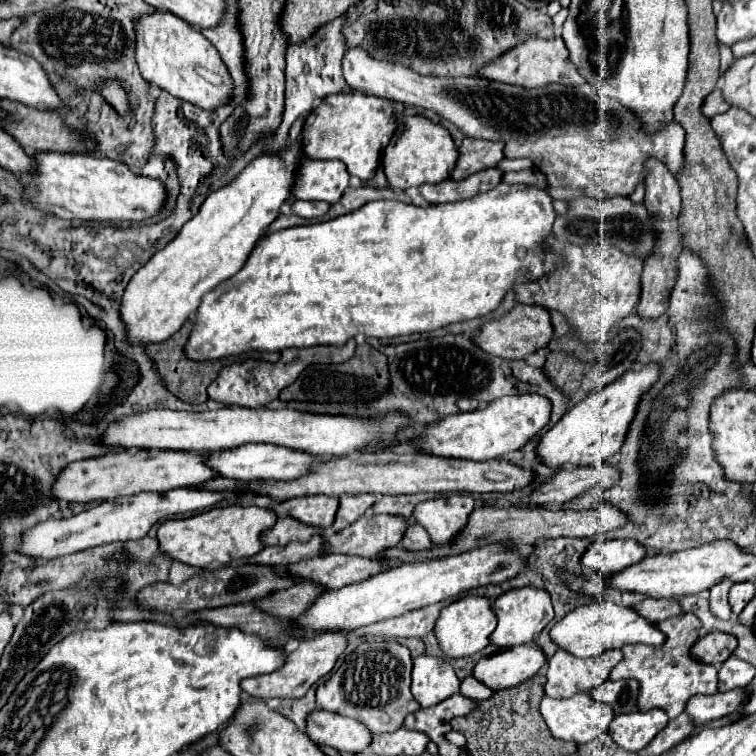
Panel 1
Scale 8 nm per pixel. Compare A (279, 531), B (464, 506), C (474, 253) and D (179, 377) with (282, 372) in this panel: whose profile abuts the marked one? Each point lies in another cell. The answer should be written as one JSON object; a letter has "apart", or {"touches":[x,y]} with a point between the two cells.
{"A":"apart","B":"apart","C":{"touches":[316,345]},"D":{"touches":[215,379]}}

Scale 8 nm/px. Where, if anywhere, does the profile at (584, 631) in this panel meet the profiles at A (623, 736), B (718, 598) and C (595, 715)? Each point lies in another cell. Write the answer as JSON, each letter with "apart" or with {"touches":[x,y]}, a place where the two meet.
{"A":"apart","B":"apart","C":"apart"}

